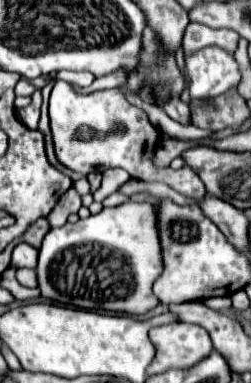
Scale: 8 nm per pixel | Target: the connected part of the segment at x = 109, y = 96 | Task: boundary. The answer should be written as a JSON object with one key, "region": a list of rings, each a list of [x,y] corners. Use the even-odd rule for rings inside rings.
{"region":[[[56,80],[52,94],[50,94],[48,116],[50,116],[50,130],[52,130],[56,158],[68,170],[88,176],[90,172],[98,172],[98,170],[104,172],[108,168],[124,168],[136,180],[168,182],[180,194],[196,198],[196,200],[206,196],[204,182],[198,178],[198,174],[190,166],[172,170],[170,166],[158,168],[154,164],[154,152],[156,152],[156,144],[160,142],[160,132],[148,120],[148,114],[144,110],[134,108],[126,102],[126,98],[120,98],[120,90],[98,90],[88,96],[82,96],[82,94],[74,92],[74,88],[68,82]],[[80,124],[92,126],[98,134],[102,134],[102,138],[96,138],[94,142],[72,140],[74,130]],[[114,124],[124,124],[128,128],[128,132],[114,132]]]}

